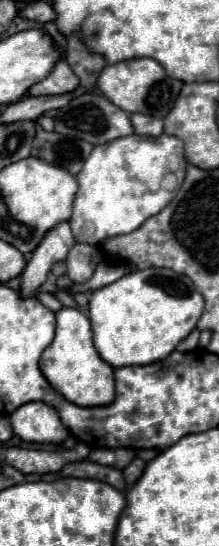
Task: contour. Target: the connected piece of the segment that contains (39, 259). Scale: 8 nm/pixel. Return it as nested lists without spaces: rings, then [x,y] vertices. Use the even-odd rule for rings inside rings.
[[[68,222],[56,224],[38,244],[38,248],[32,252],[32,258],[22,272],[20,294],[34,296],[42,286],[42,282],[46,280],[52,264],[64,260],[72,246],[74,246],[74,236],[72,236],[70,224]]]

